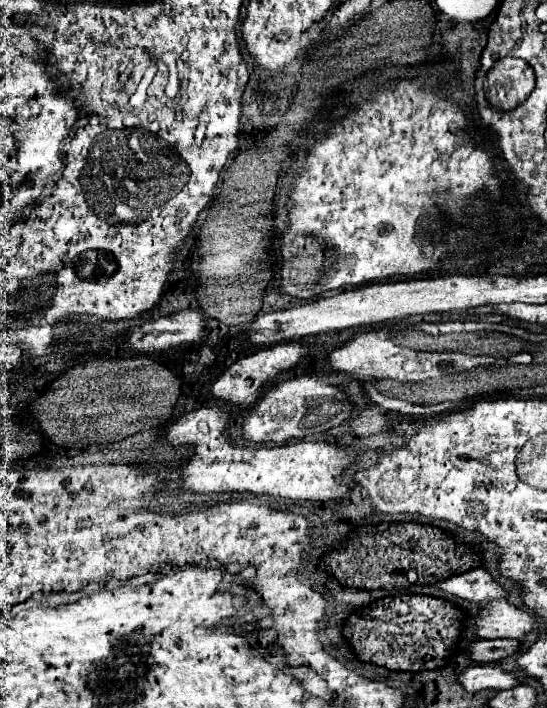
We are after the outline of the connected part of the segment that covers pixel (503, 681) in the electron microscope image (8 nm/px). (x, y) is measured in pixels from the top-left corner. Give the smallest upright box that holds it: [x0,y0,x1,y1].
[459,665,519,691]

